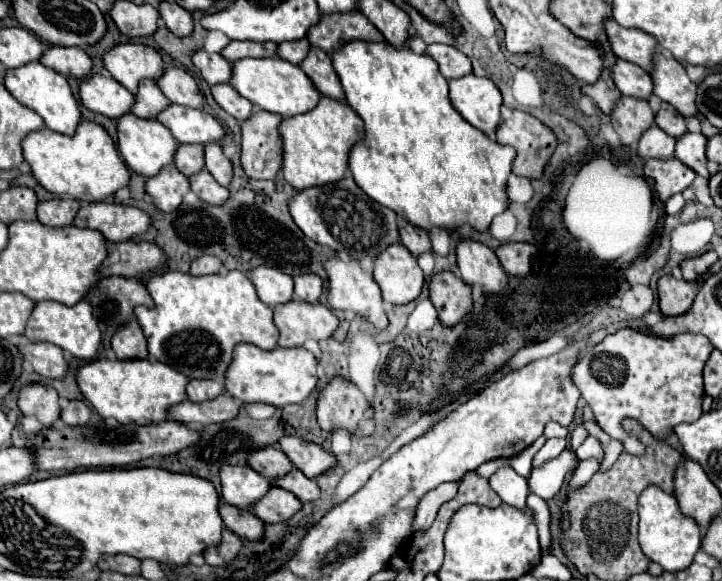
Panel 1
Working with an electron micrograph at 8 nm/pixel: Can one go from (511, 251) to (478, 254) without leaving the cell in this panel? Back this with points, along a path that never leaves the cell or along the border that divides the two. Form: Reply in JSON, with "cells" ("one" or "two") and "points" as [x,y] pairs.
{"cells":"two","points":[[495,249],[496,256],[498,257],[500,264],[504,267],[504,270],[510,275],[511,278]]}

